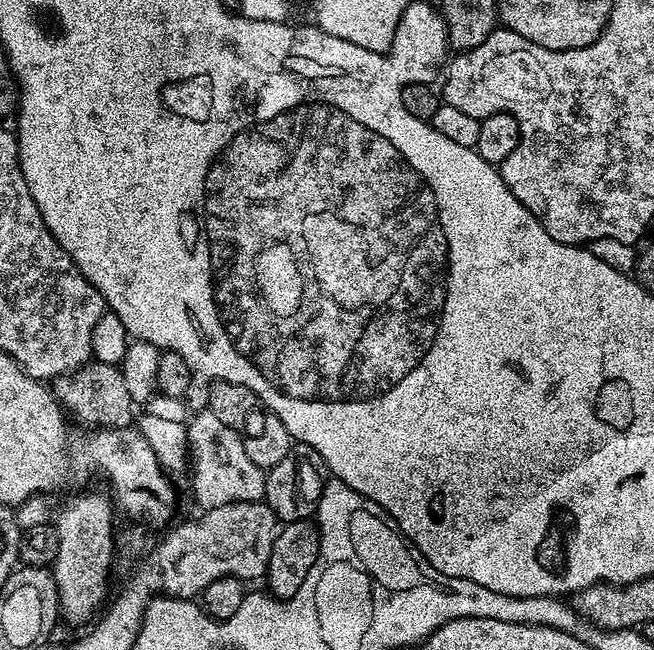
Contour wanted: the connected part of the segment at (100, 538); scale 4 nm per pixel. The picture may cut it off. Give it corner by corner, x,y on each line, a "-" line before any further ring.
84,492
81,496
72,496
61,506
60,513
54,519
58,534
54,577
59,592
59,615
72,624
80,624
92,615
95,617
105,603
104,595
108,592
108,571
112,564
114,568
114,504
105,493
104,496
100,492

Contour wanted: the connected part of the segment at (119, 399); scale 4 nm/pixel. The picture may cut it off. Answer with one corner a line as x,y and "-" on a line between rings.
89,362
72,372
57,376
51,381
50,387
60,407
65,413
73,417
76,415
84,423
81,425
92,428
127,428
133,423
134,405
130,390
126,390
126,378
117,365

